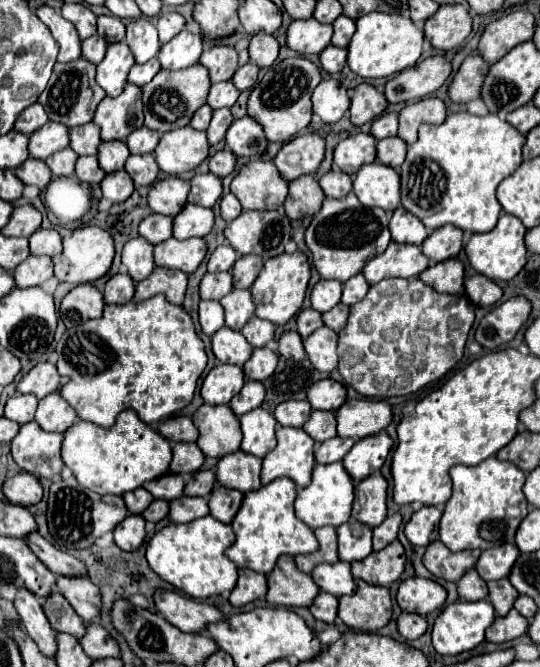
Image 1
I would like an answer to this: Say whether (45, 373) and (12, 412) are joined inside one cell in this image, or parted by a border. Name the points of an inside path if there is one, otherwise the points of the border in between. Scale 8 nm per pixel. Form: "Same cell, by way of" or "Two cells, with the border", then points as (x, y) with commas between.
Two cells, with the border (16, 393), (30, 393), (34, 396), (37, 396), (39, 399)

